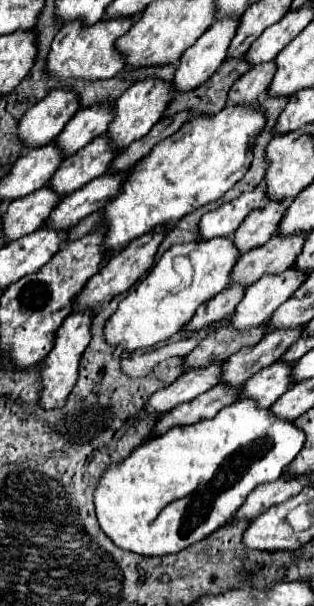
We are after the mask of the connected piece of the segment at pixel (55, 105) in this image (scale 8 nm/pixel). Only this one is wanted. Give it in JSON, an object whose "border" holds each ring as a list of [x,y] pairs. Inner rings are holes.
{"border":[[[54,88],[50,94],[32,106],[18,126],[22,142],[30,148],[52,142],[66,122],[80,110],[80,96],[68,88]]]}

